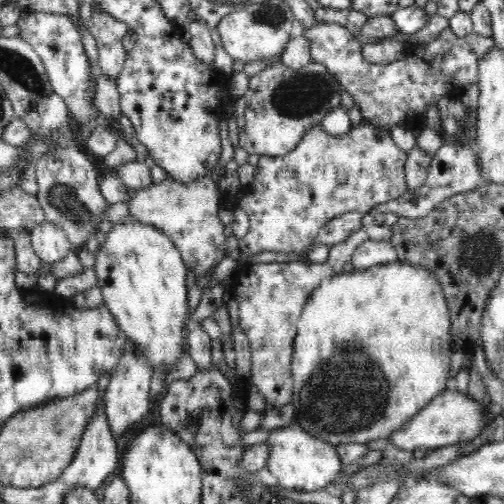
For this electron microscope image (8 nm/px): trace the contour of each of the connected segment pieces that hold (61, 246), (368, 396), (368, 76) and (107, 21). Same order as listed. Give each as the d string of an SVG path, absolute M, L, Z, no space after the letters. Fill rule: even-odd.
M50 222L34 226L30 235L33 249L44 262L55 263L73 250L64 230Z
M400 260L390 264L378 264L366 270L354 270L342 272L336 276L328 276L320 282L320 286L312 291L308 302L304 304L300 318L297 322L297 333L294 341L294 352L291 360L291 373L293 376L294 420L308 435L316 439L324 440L334 447L347 443L359 443L386 439L395 430L400 430L412 418L416 416L432 399L446 391L446 380L450 370L451 352L451 316L447 298L438 279L421 266L412 266Z
M317 19L317 24L301 35L309 41L311 62L324 63L328 72L350 93L363 120L384 129L404 124L410 116L423 116L427 107L444 98L457 98L464 88L478 84L480 60L496 45L491 37L475 33L458 37L446 28L434 42L419 47L416 56L405 54L402 59L382 64L364 59L363 45L352 30L340 24L322 23ZM444 54L448 54L448 60ZM442 62L446 62L444 70Z
M92 4L92 15L86 22L90 34L96 39L98 50L98 64L101 74L115 80L120 76L127 58L122 40L129 32L129 26L111 14L96 9Z

